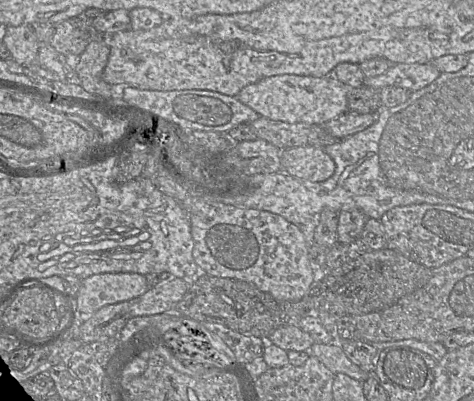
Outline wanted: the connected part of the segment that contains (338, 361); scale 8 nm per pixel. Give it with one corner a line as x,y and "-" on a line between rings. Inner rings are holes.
314,343
307,349
308,356
316,357
334,375
343,373
349,377
364,382
369,377
369,373
354,364
344,353
340,343
321,344

